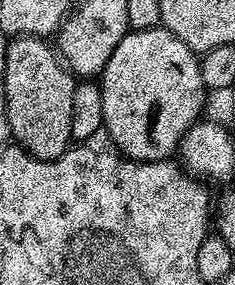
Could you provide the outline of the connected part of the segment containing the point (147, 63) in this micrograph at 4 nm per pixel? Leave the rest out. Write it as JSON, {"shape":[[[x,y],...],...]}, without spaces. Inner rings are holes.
{"shape":[[[162,26],[140,32],[128,31],[127,35],[121,38],[121,42],[117,42],[117,50],[113,50],[101,73],[101,106],[106,135],[111,135],[112,142],[116,144],[114,147],[126,159],[144,162],[168,159],[178,149],[183,135],[204,115],[202,112],[205,89],[199,61],[200,57],[192,48],[185,46],[181,38],[177,38]]]}

